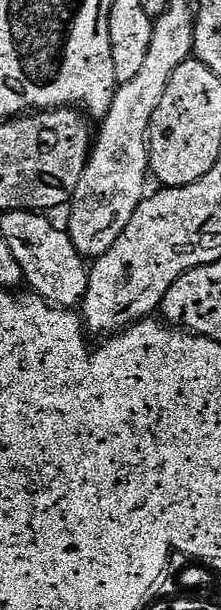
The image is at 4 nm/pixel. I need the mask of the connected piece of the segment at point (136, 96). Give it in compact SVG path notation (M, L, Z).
M187 30L179 40L178 34L171 32L167 36L167 44L171 48L180 44L170 64L149 62L141 66L141 74L137 74L133 82L116 87L113 106L102 117L103 129L100 132L98 129L91 157L87 160L77 190L72 196L69 206L71 216L65 223L65 231L73 246L86 259L96 260L116 244L121 234L125 234L125 228L133 218L134 211L139 208L139 203L145 199L147 180L149 181L151 119L175 68L185 60L192 59L195 33Z

